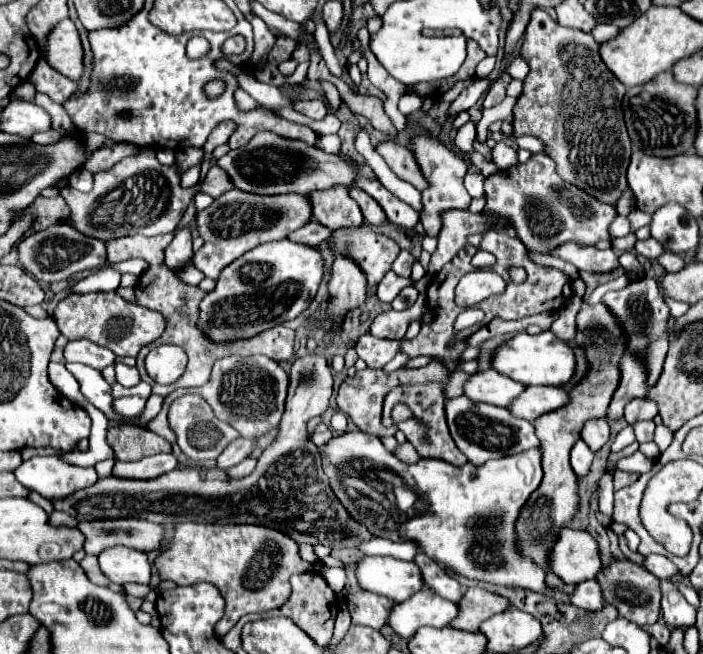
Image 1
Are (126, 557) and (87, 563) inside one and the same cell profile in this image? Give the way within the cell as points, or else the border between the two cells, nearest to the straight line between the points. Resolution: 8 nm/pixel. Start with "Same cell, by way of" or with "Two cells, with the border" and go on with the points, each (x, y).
Two cells, with the border (97, 555), (100, 570), (104, 573), (104, 576), (109, 580), (109, 583)

